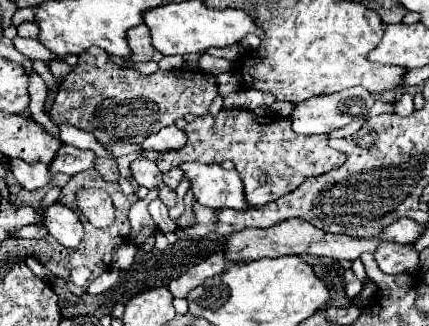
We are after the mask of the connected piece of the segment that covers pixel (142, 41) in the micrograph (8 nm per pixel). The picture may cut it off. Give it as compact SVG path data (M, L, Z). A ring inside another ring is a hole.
M145 24L127 30L127 44L131 50L127 60L131 60L131 62L147 62L147 60L159 62L159 58L161 58L161 54L157 54L155 48L151 46L149 28Z

